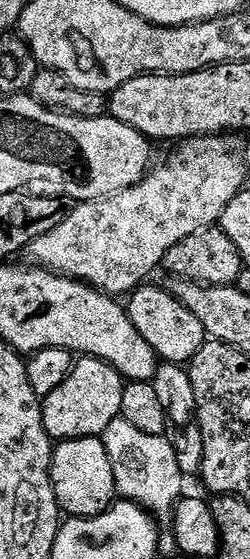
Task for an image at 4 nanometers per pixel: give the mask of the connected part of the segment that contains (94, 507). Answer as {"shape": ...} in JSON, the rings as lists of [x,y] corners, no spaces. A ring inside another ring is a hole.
{"shape":[[[100,436],[60,441],[53,450],[49,477],[55,490],[57,507],[66,517],[98,516],[115,503],[115,470],[111,470],[111,458],[107,458],[105,442]]]}

